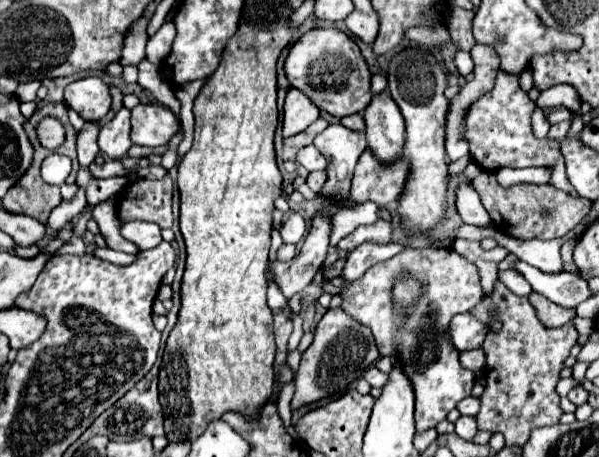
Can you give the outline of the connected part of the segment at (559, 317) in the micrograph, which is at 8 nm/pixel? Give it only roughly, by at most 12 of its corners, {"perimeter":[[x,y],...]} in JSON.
{"perimeter":[[531,293],[529,303],[545,327],[563,327],[575,315],[565,309]]}

